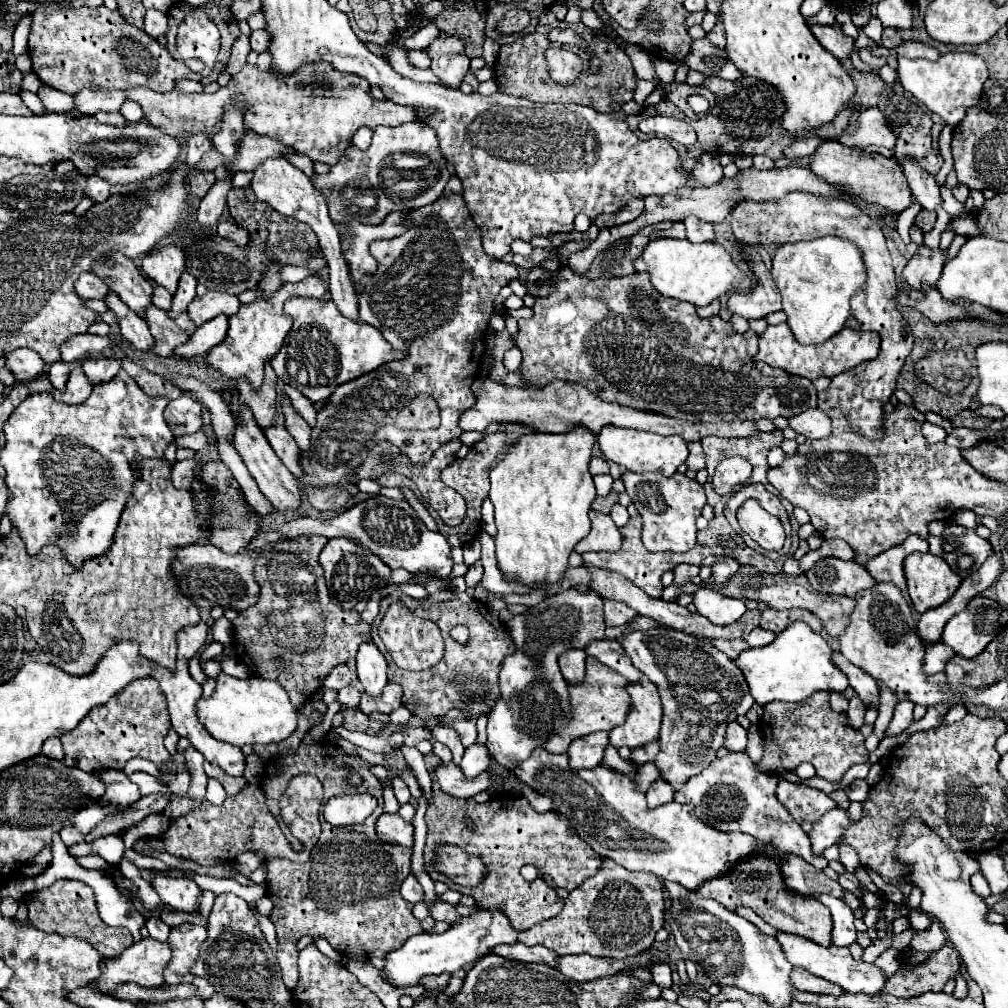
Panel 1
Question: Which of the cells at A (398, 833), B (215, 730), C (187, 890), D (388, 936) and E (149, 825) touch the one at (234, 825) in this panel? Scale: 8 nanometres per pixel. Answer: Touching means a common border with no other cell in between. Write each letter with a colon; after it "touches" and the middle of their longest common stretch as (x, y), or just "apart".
A: apart
B: apart
C: apart
D: touches (282, 858)
E: touches (166, 828)

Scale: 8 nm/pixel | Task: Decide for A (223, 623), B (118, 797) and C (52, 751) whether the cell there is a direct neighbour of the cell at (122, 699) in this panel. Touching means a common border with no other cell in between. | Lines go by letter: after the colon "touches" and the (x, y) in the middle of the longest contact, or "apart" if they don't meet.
A: apart
B: touches (110, 768)
C: touches (62, 748)

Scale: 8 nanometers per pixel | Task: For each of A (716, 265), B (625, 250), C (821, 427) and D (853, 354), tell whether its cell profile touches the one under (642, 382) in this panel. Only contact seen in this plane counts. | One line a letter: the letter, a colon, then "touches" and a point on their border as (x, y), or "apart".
A: touches (663, 295)
B: touches (607, 277)
C: touches (802, 412)
D: touches (776, 367)

